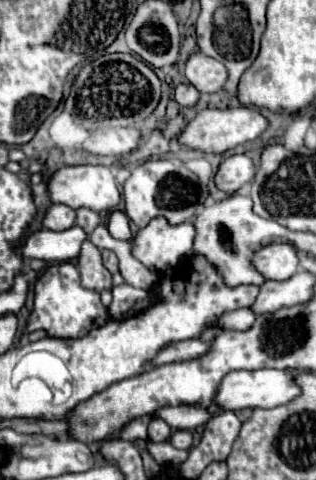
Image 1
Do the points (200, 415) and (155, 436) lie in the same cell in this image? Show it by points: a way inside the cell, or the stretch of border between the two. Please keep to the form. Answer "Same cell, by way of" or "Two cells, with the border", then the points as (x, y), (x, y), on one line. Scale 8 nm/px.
Two cells, with the border (154, 418), (158, 417), (164, 420), (166, 424), (170, 425), (170, 428), (173, 431)

